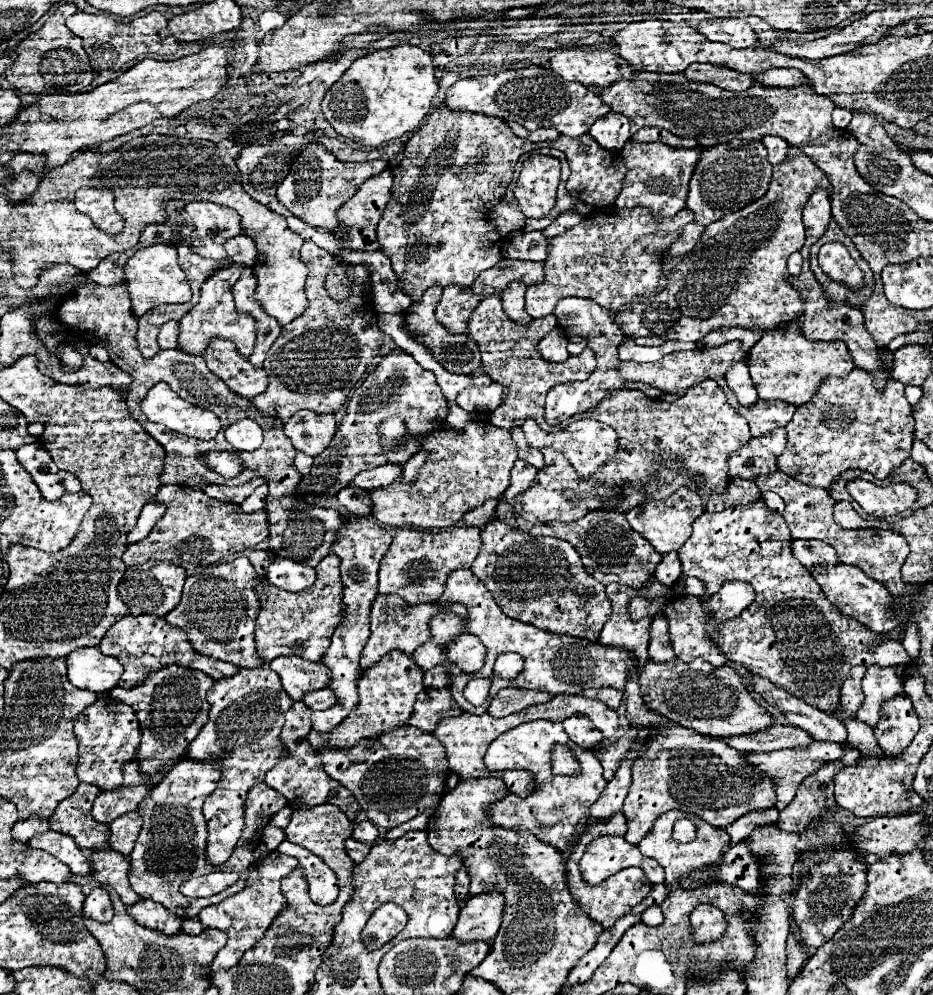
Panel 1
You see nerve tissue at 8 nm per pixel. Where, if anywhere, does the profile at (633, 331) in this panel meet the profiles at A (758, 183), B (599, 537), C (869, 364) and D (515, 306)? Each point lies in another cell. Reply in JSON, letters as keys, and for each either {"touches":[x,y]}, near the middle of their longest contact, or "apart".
{"A":{"touches":[746,204]},"B":"apart","C":{"touches":[791,281]},"D":"apart"}

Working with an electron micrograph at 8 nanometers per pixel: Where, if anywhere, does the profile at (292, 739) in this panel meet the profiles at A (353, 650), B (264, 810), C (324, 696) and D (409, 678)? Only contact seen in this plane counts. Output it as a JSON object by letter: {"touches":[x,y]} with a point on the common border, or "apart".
{"A":{"touches":[311,720]},"B":{"touches":[277,791]},"C":{"touches":[306,705]},"D":{"touches":[310,744]}}

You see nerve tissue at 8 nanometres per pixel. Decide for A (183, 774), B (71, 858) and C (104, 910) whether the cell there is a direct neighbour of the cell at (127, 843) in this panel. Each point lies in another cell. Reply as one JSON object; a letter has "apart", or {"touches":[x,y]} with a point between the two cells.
{"A":{"touches":[139,831]},"B":"apart","C":"apart"}

